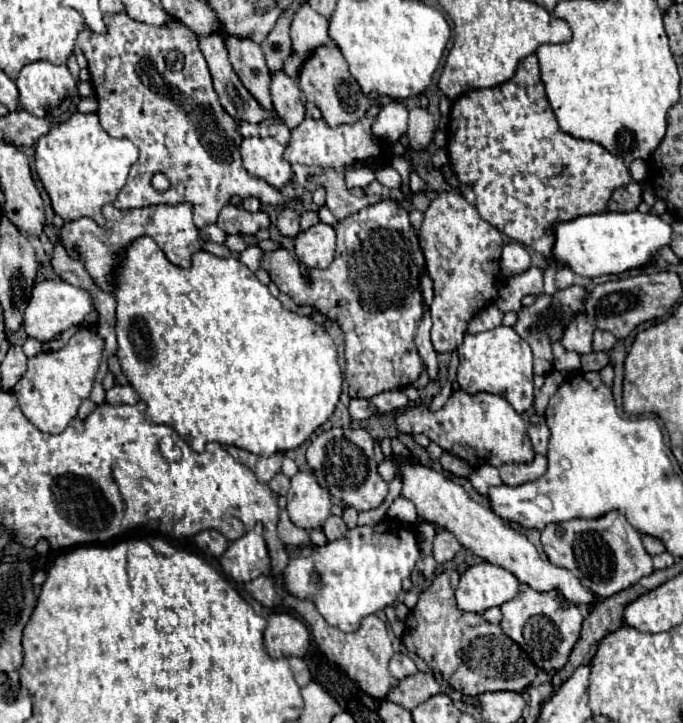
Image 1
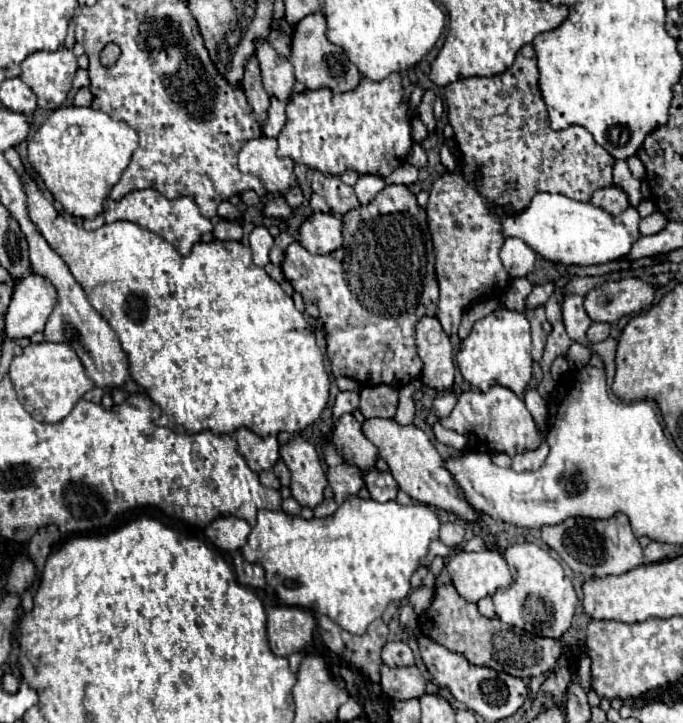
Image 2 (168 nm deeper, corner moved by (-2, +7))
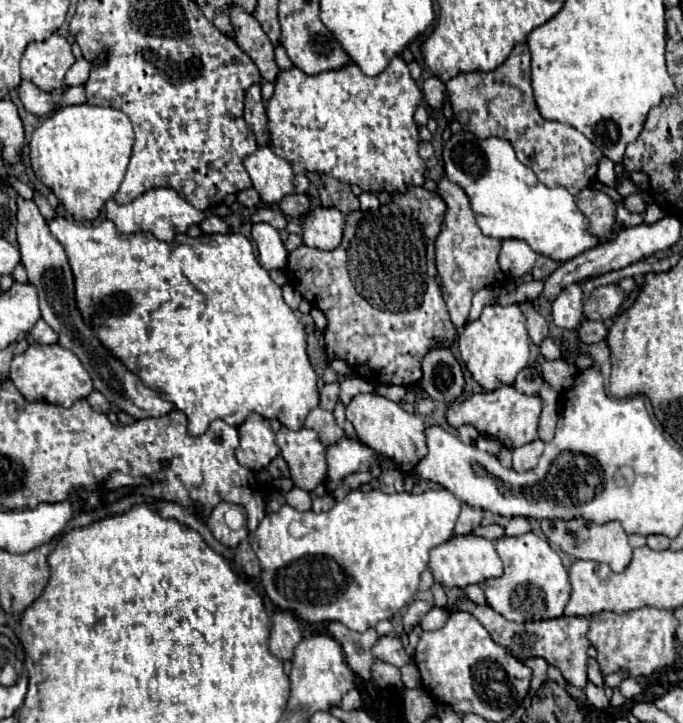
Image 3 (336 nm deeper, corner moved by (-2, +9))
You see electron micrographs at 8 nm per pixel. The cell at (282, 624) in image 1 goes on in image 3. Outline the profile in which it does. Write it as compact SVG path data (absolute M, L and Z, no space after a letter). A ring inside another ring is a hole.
M289 611L275 613L269 651L281 661L289 661L293 657L293 649L299 641L301 641L301 629L299 629L295 615Z

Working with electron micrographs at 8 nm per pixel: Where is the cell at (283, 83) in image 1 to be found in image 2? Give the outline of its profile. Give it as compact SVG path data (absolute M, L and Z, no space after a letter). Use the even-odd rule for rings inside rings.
M267 41L257 43L255 55L261 65L265 91L271 97L277 97L281 103L289 103L293 95L293 85L295 85L293 65L287 59L279 57L277 51Z

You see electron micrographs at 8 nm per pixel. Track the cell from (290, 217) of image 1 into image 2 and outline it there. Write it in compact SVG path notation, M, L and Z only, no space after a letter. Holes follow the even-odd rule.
M299 187L289 189L289 191L285 193L285 201L287 201L287 205L289 205L291 209L297 209L297 207L303 203L303 193L301 193L301 189L299 189Z

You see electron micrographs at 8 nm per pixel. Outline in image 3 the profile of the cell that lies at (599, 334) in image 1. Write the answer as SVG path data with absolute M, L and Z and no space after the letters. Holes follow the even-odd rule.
M589 319L581 321L577 333L579 333L579 341L587 343L587 345L599 343L599 341L603 341L607 337L607 329L605 329L603 321L589 321Z

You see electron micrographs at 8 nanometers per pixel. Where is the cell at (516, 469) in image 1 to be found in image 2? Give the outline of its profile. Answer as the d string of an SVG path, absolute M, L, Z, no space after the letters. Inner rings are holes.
M543 441L537 449L523 451L519 455L515 455L511 469L513 471L535 471L535 469L539 469L545 463L547 453L549 453L549 445Z

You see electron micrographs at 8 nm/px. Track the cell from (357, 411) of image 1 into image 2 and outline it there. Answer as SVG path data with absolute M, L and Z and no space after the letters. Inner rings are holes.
M343 391L337 395L335 405L333 405L333 417L339 419L345 413L353 413L359 409L359 393L353 391Z

